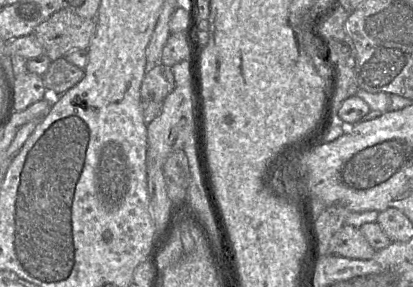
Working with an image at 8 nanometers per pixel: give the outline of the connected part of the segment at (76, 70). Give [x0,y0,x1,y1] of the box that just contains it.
[42,57,84,97]

